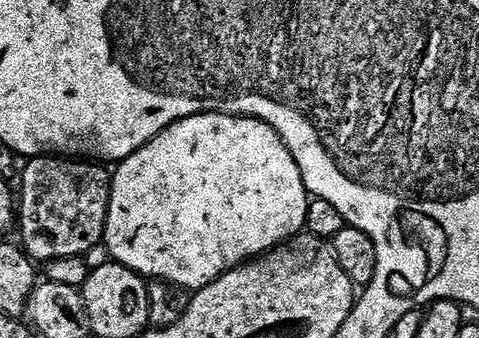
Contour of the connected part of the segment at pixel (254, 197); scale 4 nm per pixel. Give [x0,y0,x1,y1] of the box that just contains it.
[103,114,309,292]

